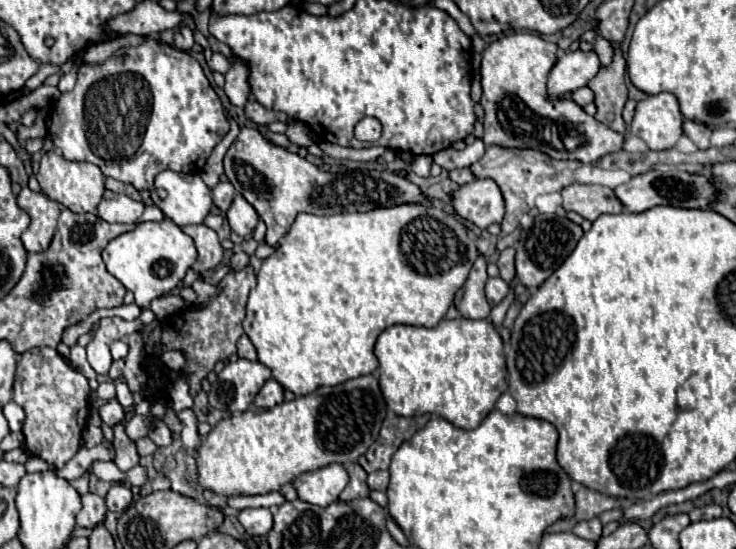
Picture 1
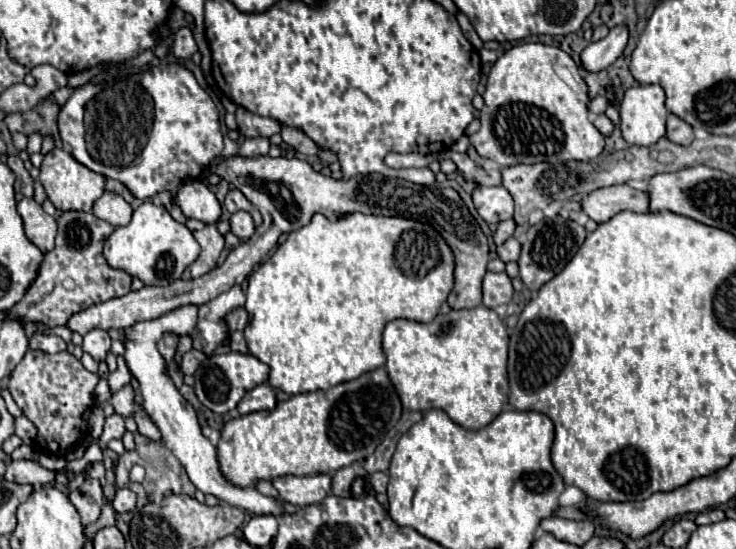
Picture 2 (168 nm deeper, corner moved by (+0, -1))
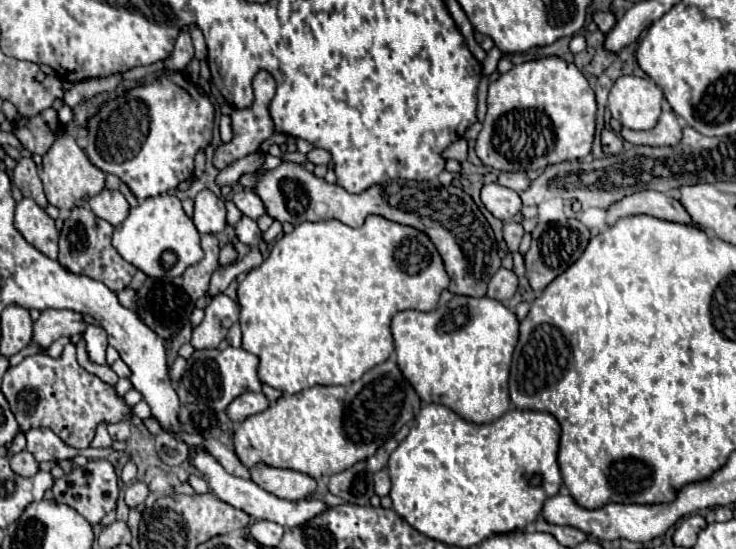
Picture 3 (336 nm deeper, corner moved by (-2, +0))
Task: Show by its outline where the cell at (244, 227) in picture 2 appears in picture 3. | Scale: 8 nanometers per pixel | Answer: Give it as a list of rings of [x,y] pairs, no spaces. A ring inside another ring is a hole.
[[[242,216],[238,220],[238,224],[236,224],[236,236],[240,238],[240,242],[244,242],[246,246],[252,248],[252,246],[256,246],[260,242],[262,232],[260,232],[260,228],[256,226],[256,222],[252,218]]]

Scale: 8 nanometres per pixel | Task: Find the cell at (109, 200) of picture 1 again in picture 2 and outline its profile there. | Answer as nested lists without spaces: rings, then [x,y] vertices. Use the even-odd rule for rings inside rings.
[[[104,191],[104,195],[100,199],[96,199],[92,213],[98,219],[104,219],[114,227],[122,227],[122,225],[130,223],[132,207],[120,195],[116,195],[112,191]]]

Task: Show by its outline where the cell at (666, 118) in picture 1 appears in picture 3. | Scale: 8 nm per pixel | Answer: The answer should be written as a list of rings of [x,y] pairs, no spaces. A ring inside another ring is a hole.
[[[620,76],[608,96],[612,116],[630,130],[650,130],[662,112],[662,90],[650,78]]]

